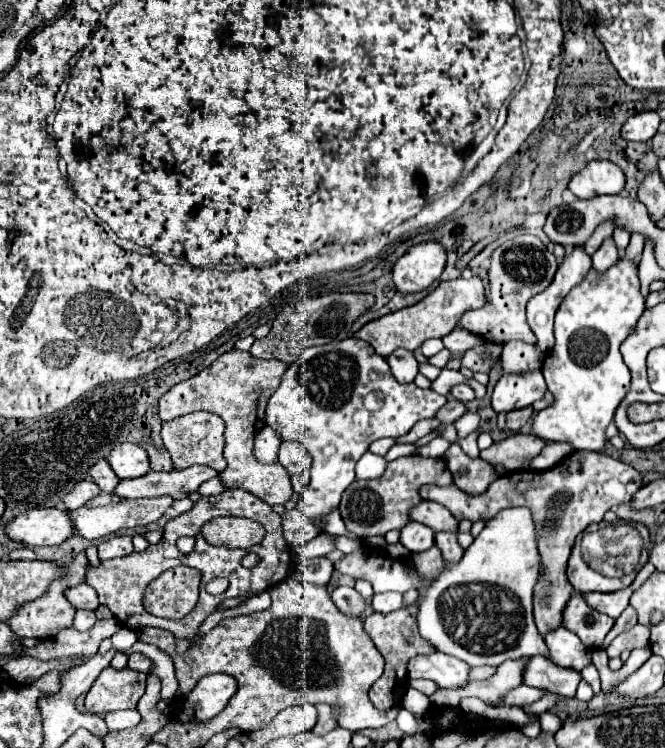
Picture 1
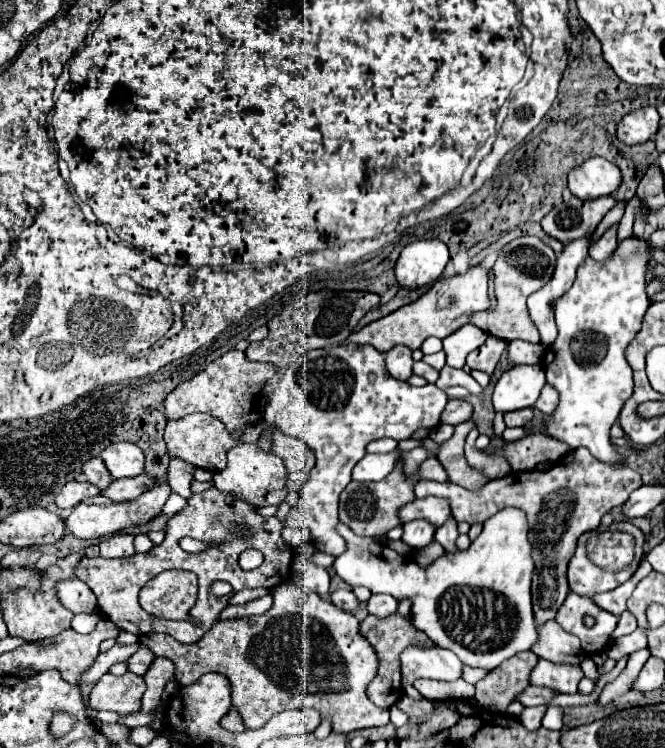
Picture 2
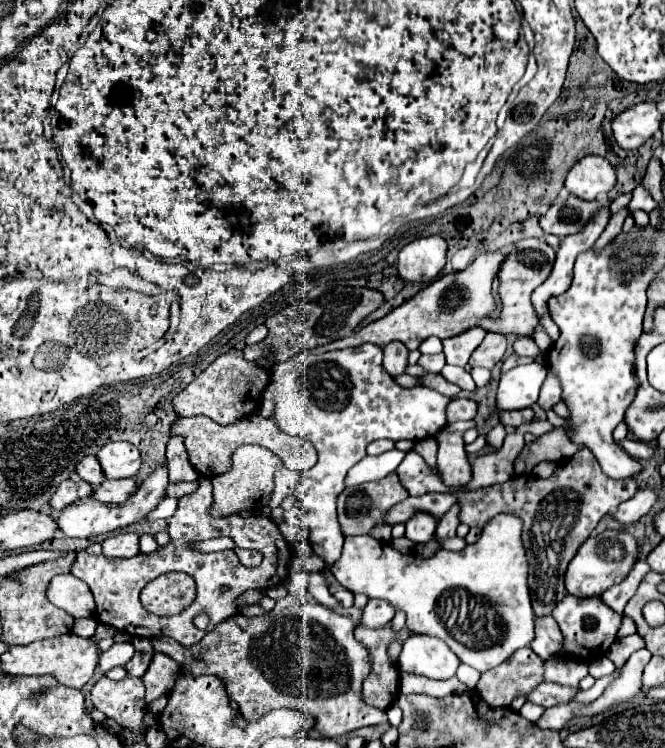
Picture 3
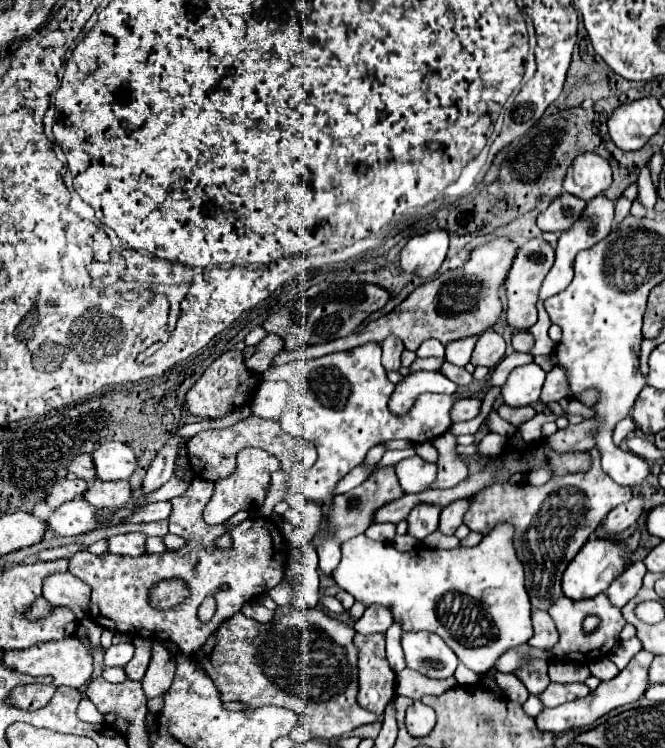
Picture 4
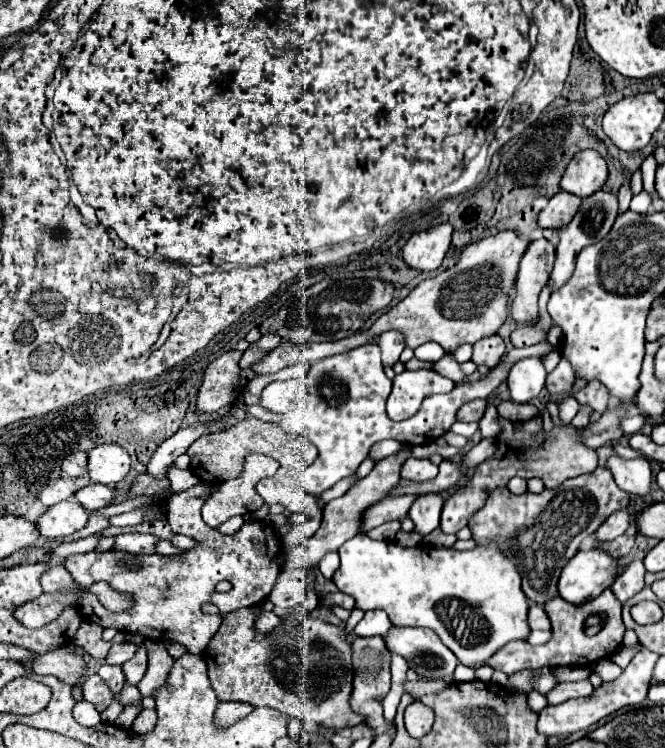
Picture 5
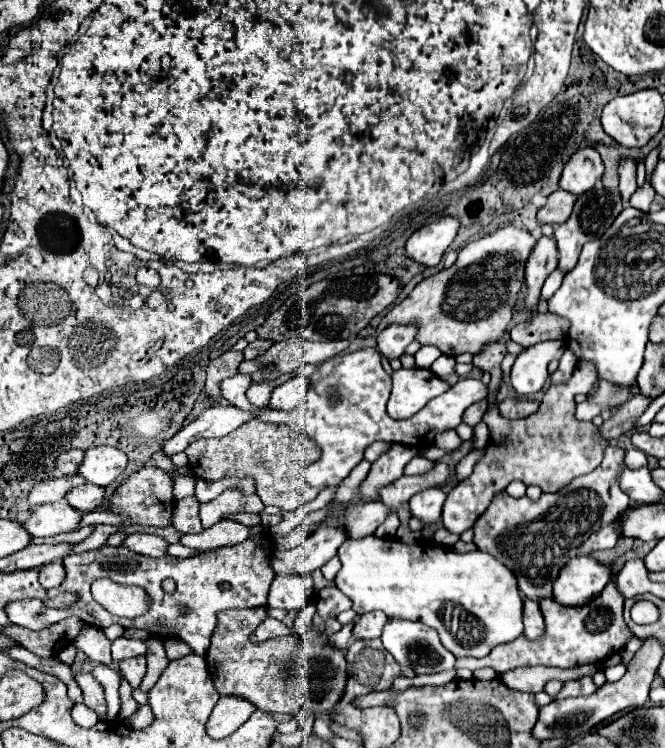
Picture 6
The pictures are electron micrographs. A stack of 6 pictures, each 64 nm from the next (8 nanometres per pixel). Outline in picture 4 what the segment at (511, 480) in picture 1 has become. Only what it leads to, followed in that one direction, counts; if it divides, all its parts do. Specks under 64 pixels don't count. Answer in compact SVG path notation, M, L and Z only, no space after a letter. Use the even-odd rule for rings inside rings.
M592 448L590 454L594 464L588 472L552 478L540 488L530 484L512 486L508 482L492 484L472 498L470 510L464 516L464 524L482 536L492 532L500 522L514 526L514 548L524 564L526 592L534 610L548 610L552 600L562 596L560 578L568 562L578 554L608 512L632 498L630 488L620 488L620 484L600 468L600 452ZM414 456L398 462L396 474L404 492L424 492L436 480L436 464L430 464L420 456Z

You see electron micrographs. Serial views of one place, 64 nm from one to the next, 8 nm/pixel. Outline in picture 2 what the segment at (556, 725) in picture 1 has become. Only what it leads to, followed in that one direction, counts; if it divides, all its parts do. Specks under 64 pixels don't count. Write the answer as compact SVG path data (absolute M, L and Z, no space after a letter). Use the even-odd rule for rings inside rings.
M548 706L546 714L542 718L542 726L548 730L560 730L562 728L562 716L564 716L564 708Z

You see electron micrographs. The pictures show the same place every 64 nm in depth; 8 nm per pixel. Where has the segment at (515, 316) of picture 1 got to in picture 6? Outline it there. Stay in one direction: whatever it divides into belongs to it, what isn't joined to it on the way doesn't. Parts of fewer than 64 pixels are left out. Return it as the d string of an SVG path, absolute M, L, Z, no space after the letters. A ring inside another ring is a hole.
M542 236L536 244L536 248L532 250L532 256L528 258L526 264L526 300L524 306L528 310L536 310L536 302L540 298L540 288L546 280L546 276L558 266L558 250L556 250L556 242L554 238Z

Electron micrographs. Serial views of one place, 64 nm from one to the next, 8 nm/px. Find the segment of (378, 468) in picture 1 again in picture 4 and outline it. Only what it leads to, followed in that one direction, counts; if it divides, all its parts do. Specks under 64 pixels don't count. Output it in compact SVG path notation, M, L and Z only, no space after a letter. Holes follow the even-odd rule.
M414 446L405 450L392 450L392 452L386 452L386 454L382 456L382 460L378 462L378 466L376 466L376 468L380 468L380 466L394 466L394 464L398 464L400 460L412 457L416 454L417 453ZM362 464L358 468L354 468L352 472L348 472L338 484L336 484L336 490L334 490L334 496L342 494L342 492L348 492L352 488L356 488L358 484L362 484L362 480L366 480L376 468L364 468Z

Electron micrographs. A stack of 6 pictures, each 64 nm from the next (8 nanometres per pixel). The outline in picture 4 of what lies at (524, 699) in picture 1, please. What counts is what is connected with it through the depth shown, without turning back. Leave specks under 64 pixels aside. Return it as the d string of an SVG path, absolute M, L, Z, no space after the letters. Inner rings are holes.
M550 684L542 694L540 700L544 706L552 708L552 706L560 706L564 702L576 700L576 698L584 698L590 694L590 688L586 684Z

